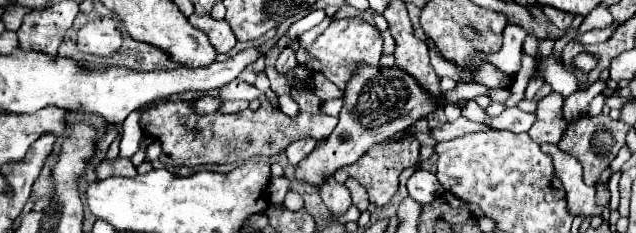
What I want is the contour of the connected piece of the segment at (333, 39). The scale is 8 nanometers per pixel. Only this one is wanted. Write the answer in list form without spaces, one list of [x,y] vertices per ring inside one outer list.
[[[343,18],[343,20],[335,20],[313,44],[311,48],[303,50],[299,48],[295,52],[297,56],[297,64],[301,68],[307,68],[307,60],[319,60],[323,64],[321,74],[331,80],[337,88],[345,90],[347,80],[351,76],[351,66],[359,66],[359,64],[369,64],[369,66],[377,66],[379,58],[381,58],[381,46],[383,38],[379,34],[379,30],[367,22],[363,22],[361,18]]]

